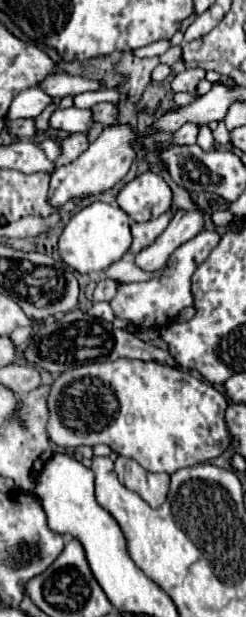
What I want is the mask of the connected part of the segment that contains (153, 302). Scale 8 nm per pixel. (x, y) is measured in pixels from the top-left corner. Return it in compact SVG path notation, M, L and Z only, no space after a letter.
M201 231L185 245L177 247L173 255L169 257L167 269L161 273L161 277L145 281L145 283L125 283L119 285L117 295L111 299L111 307L115 317L127 319L137 327L163 327L169 321L177 317L177 313L189 305L193 305L193 293L191 293L191 275L195 273L197 265L203 263L203 259L209 257L209 253L215 249L215 245L221 241L221 235L217 231Z

